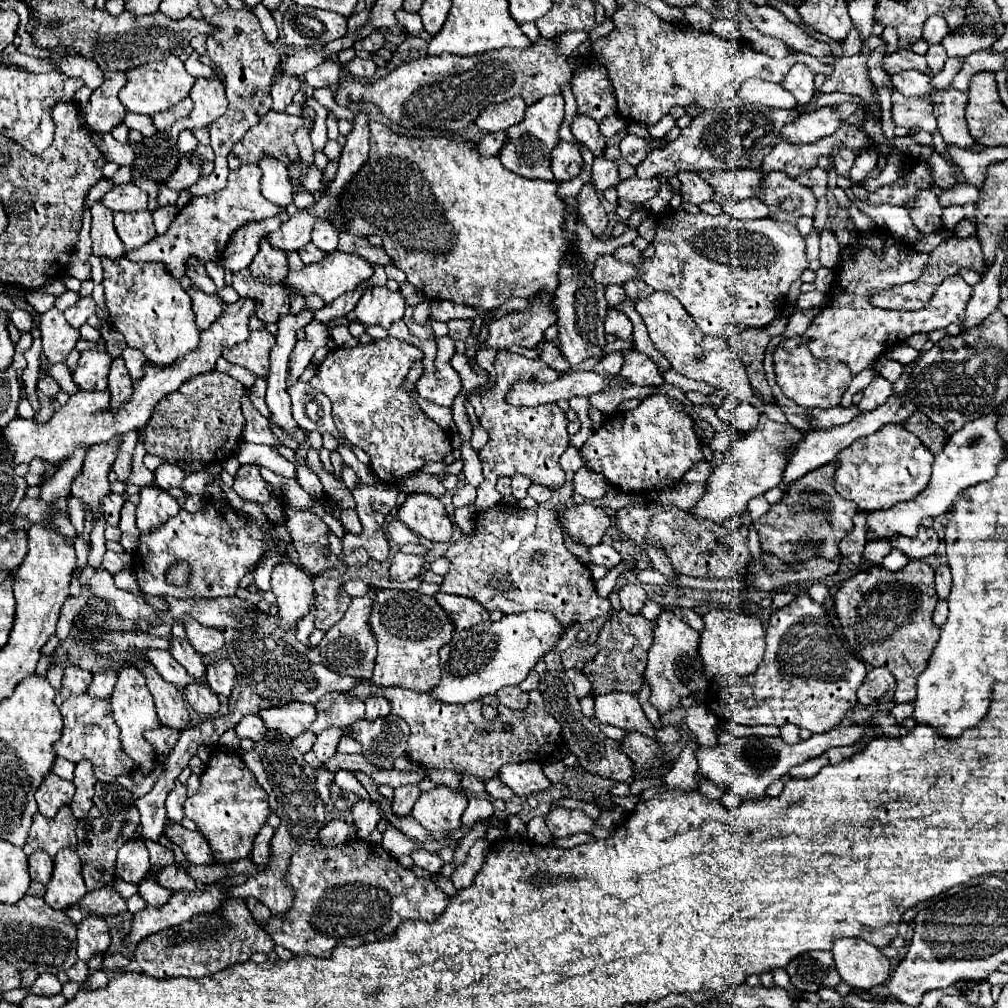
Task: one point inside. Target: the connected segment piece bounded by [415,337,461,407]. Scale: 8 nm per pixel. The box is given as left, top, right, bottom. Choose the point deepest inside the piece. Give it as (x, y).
(441, 386)

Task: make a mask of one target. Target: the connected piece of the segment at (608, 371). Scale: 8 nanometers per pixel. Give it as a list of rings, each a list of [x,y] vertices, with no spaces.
[[[615,351],[615,353],[605,355],[605,359],[593,371],[601,373],[603,377],[615,377],[617,371],[621,369],[621,363],[623,363],[623,355],[621,355],[621,351]]]

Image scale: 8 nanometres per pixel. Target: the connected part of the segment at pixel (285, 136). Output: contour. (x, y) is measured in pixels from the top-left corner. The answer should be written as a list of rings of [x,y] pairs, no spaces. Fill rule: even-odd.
[[[269,111],[255,127],[245,133],[239,143],[233,145],[233,153],[241,163],[259,163],[263,155],[271,155],[287,165],[299,157],[291,137],[303,123],[303,117]]]

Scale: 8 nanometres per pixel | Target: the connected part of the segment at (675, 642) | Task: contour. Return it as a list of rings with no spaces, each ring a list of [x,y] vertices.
[[[661,611],[655,625],[655,639],[649,649],[649,663],[645,669],[647,681],[651,685],[651,703],[659,713],[667,713],[671,707],[677,707],[679,701],[695,691],[703,691],[707,687],[707,679],[701,671],[701,659],[697,653],[699,633],[691,629],[681,615],[673,611]]]

